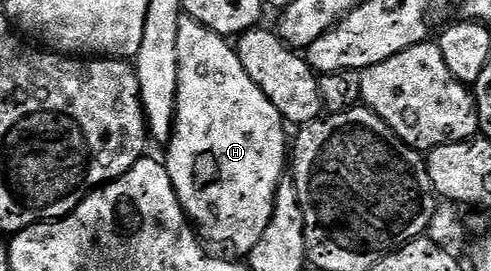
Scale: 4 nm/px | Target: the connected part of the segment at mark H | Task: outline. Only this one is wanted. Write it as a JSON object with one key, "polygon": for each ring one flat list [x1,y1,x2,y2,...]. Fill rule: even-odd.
{"polygon":[[183,16,180,23,180,35,176,35,176,55,178,56,178,102,174,112,174,132,171,133,168,142,170,150,167,151,166,157,164,156,164,164,168,175,172,179,172,187,180,199,183,213,203,234,206,232,212,240,239,249,242,255,249,254,250,250,260,243,260,239,268,227,268,219,272,219,276,187,282,182,282,178,288,169,287,126,284,124,282,116,276,111,276,107,272,107,268,95,264,95,264,91,260,91,260,87,256,87,256,83,252,83,252,79,248,79,248,71,244,71,244,67,240,63,237,48,227,38,222,37,219,33,212,32,200,23,196,23,196,19]]}

